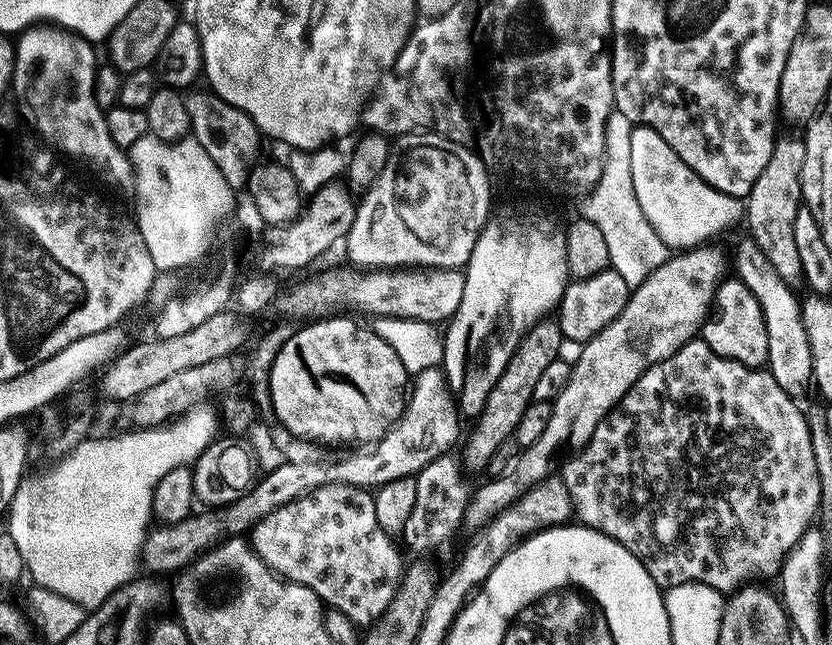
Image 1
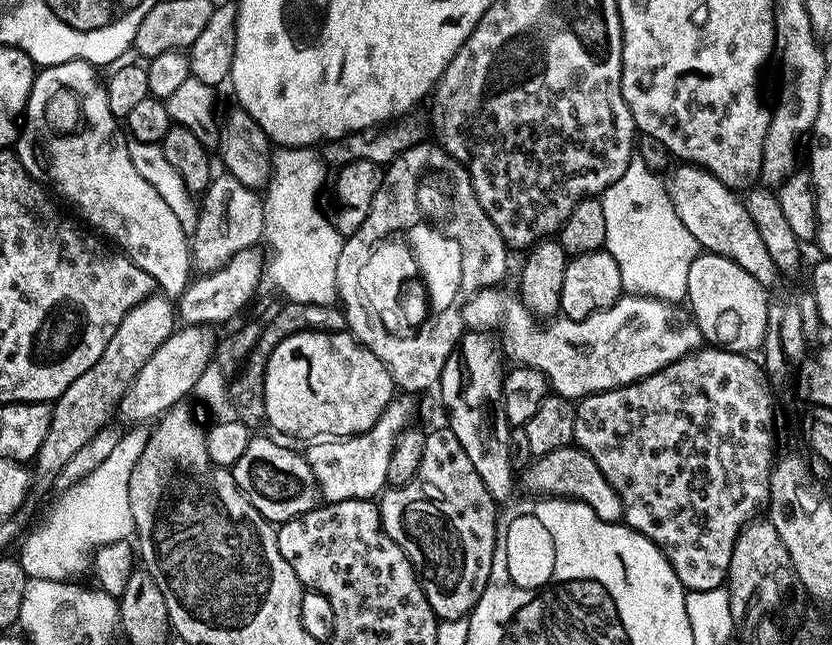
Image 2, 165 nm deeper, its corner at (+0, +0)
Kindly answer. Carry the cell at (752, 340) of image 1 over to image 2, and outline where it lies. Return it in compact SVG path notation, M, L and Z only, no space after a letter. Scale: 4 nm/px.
M701 254L694 258L688 279L687 307L692 313L701 337L709 345L728 352L752 354L763 345L767 332L770 299L765 285L759 284L738 262L725 256Z

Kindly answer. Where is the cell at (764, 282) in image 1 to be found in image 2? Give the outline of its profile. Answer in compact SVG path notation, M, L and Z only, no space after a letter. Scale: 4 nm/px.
M687 162L681 163L680 168L676 168L672 172L672 180L667 181L668 193L674 202L674 208L678 210L678 216L682 218L682 224L690 230L690 234L694 234L694 238L700 243L701 249L705 253L713 256L725 256L734 262L738 262L738 266L742 266L742 270L746 270L750 274L750 278L754 278L765 286L771 286L778 279L778 271L766 245L762 242L762 237L758 232L758 226L754 224L754 219L750 218L746 203L733 189L728 188L718 178L714 178L714 174L710 174L705 168L698 168L695 164Z

